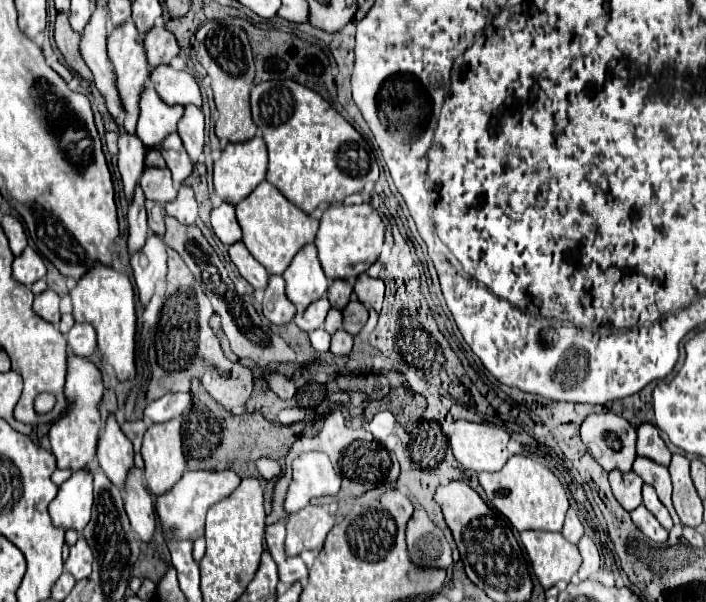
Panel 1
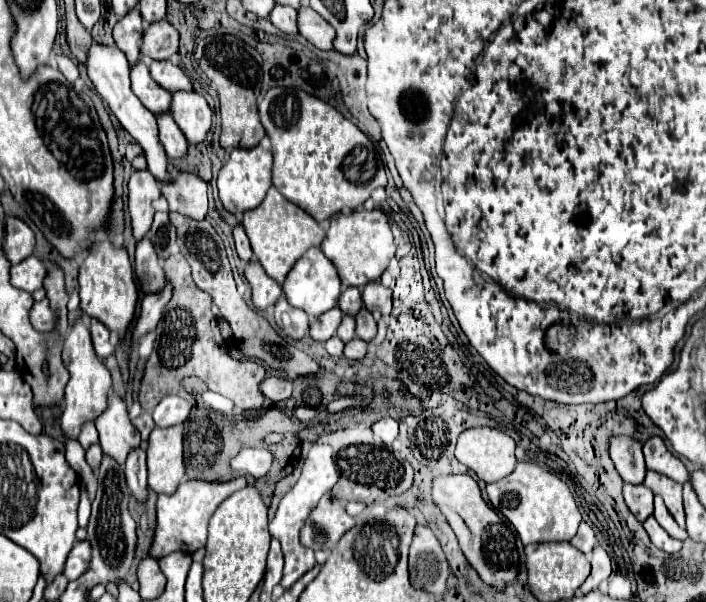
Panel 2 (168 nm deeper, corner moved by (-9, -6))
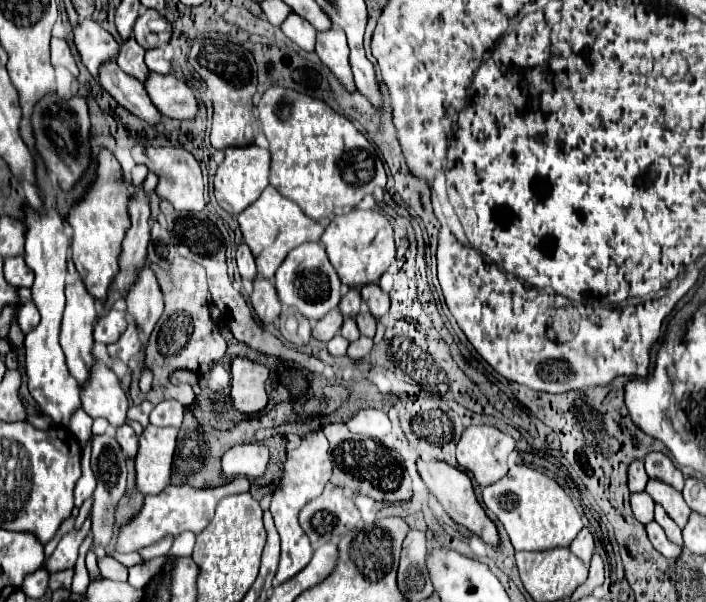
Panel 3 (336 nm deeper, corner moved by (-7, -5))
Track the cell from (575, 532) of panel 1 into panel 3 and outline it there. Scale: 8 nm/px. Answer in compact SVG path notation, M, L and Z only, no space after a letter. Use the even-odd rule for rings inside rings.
M584 528L584 530L574 538L574 542L570 544L570 550L572 550L584 564L590 564L592 554L594 554L594 536L588 532L588 528Z

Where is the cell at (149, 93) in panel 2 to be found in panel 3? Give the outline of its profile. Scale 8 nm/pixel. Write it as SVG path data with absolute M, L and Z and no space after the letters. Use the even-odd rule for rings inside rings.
M130 36L122 44L122 50L120 50L120 56L118 56L118 66L122 70L126 70L128 74L134 74L140 82L148 74L148 68L144 64L144 52L146 50L134 40L134 36Z

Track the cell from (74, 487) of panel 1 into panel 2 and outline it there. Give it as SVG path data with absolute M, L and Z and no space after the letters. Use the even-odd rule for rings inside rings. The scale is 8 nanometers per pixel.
M92 445L92 447L86 451L86 461L88 461L88 465L92 467L92 471L98 471L100 461L102 461L102 451L100 451L98 445Z

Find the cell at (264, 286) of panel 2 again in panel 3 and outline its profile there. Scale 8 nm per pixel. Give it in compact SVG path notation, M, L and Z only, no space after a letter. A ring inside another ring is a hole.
M266 278L254 280L254 290L252 290L250 300L252 300L254 312L262 324L272 324L282 312L282 304L278 302L278 294L274 290L274 284Z

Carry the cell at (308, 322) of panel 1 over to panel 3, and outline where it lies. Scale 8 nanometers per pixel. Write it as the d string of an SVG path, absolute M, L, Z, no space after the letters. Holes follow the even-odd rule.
M330 310L330 314L326 314L324 318L320 318L314 328L312 328L312 336L320 342L328 342L330 338L334 338L340 328L342 328L342 314L338 314L338 310Z

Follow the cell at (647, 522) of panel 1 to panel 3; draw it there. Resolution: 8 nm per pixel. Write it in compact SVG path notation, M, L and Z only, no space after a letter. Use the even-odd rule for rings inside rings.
M650 522L650 524L646 526L646 532L648 532L648 538L650 538L652 546L654 546L662 556L666 556L666 558L678 558L678 556L680 556L682 548L680 548L680 546L674 546L674 544L666 538L664 530L662 530L656 522Z

